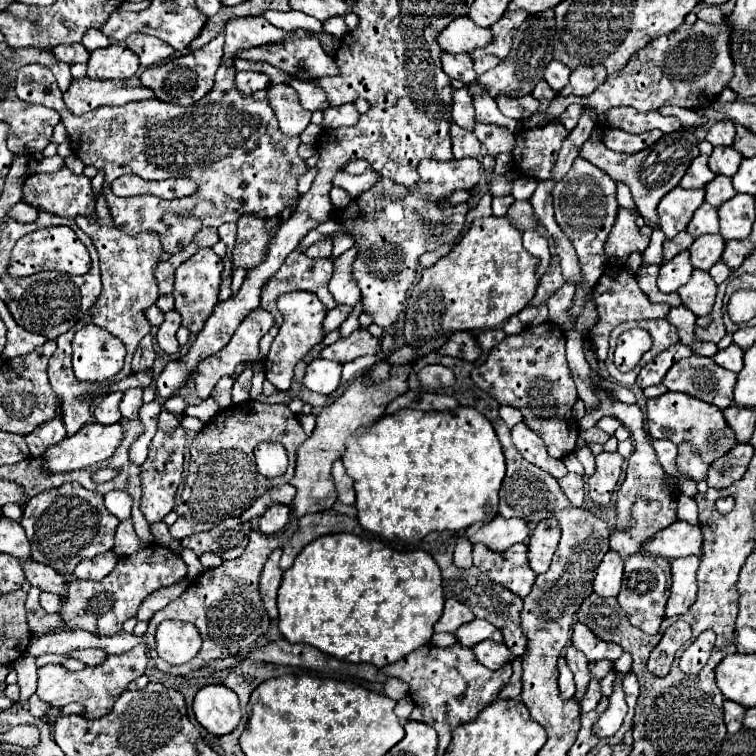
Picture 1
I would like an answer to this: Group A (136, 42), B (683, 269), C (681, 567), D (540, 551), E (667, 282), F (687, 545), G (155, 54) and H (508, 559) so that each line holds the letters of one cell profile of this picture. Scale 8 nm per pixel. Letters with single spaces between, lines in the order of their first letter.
A G
B E
C
D
F
H

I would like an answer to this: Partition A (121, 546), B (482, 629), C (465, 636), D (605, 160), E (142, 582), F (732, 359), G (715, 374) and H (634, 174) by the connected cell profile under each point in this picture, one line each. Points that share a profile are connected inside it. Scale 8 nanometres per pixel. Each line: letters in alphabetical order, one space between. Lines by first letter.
A
B C
D H
E
F
G

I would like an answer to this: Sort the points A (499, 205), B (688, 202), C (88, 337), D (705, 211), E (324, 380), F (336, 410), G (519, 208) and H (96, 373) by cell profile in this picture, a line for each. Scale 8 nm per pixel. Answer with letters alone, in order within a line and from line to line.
A
B
C H
D
E
F
G

